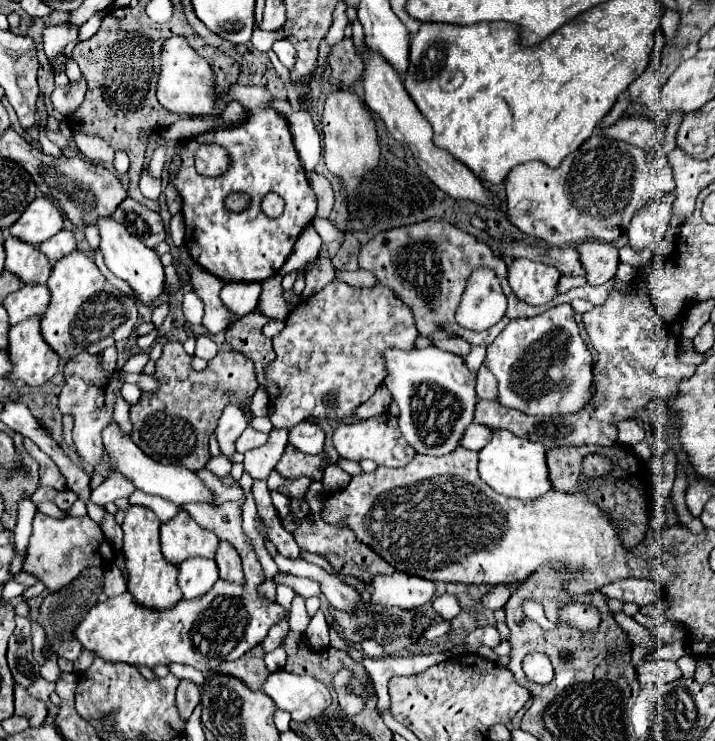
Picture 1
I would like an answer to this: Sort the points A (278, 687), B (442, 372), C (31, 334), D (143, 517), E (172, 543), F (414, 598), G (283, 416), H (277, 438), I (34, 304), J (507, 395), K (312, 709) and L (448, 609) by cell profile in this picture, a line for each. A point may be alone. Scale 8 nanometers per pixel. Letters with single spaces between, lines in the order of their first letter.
A K
B
C
D
E
F
G
H
I
J
L

